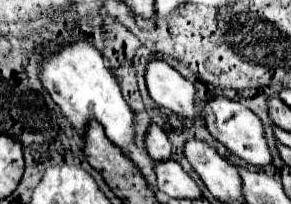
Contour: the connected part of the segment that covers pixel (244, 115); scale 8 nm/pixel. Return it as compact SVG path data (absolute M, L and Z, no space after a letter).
M217 97L217 99L207 101L203 117L205 117L205 125L207 125L209 133L219 143L223 143L233 155L241 157L243 161L247 161L249 165L255 165L255 167L265 167L265 165L269 165L273 161L271 159L271 149L269 149L267 139L265 139L263 123L251 109L243 107L237 101L229 101L225 97Z

